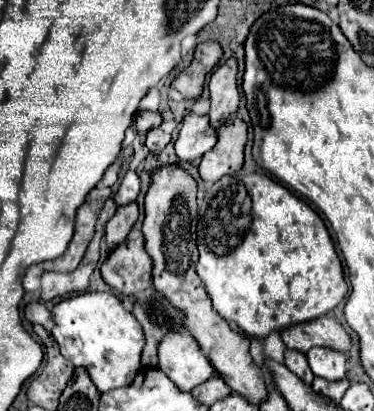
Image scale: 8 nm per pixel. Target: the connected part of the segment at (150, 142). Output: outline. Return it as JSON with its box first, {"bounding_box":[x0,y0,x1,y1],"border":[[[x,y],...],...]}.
{"bounding_box":[145,128,171,152],"border":[[[153,128],[149,134],[147,134],[147,142],[145,146],[151,150],[151,152],[159,152],[167,146],[167,142],[171,140],[169,134],[165,134],[161,128]]]}

